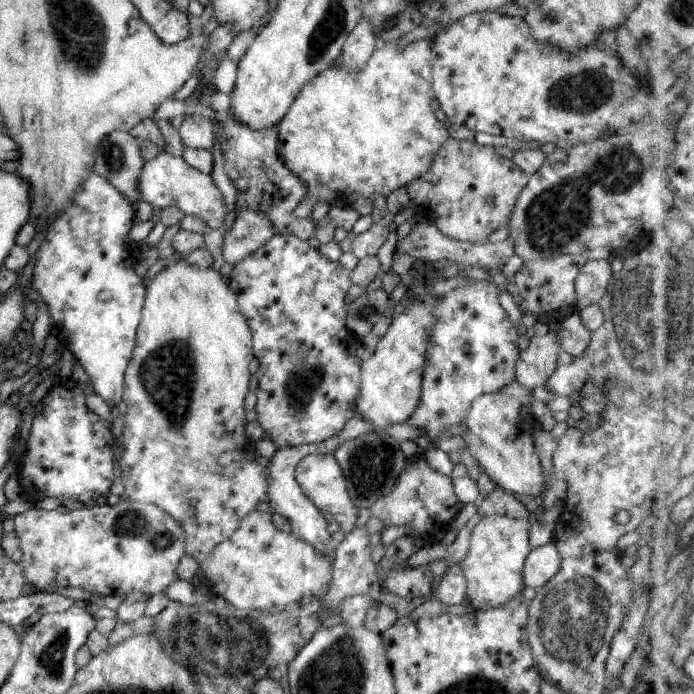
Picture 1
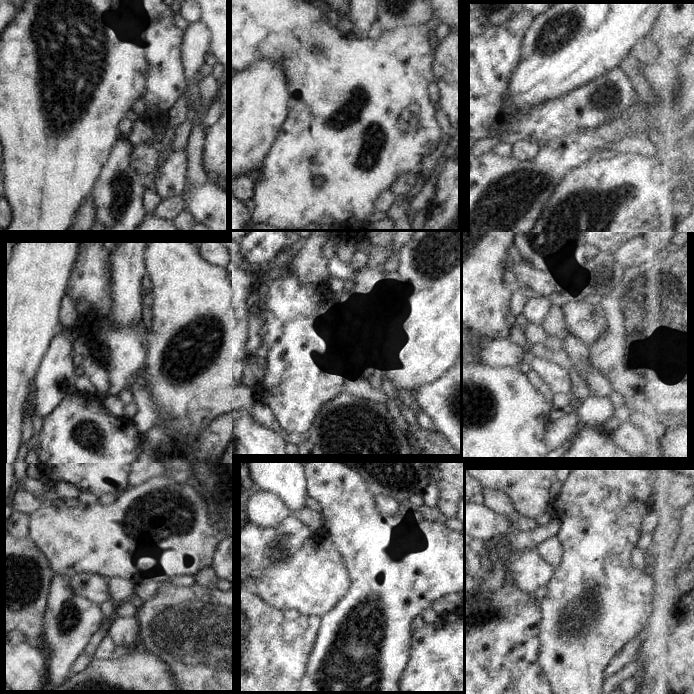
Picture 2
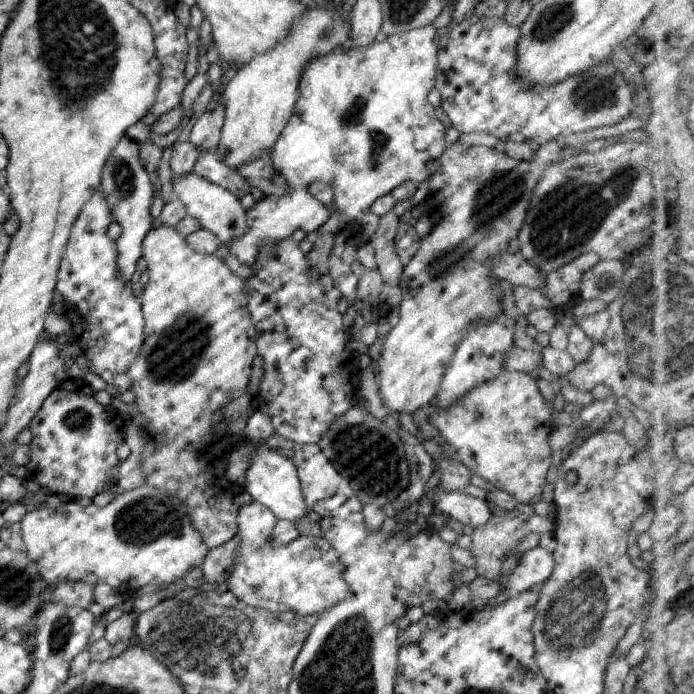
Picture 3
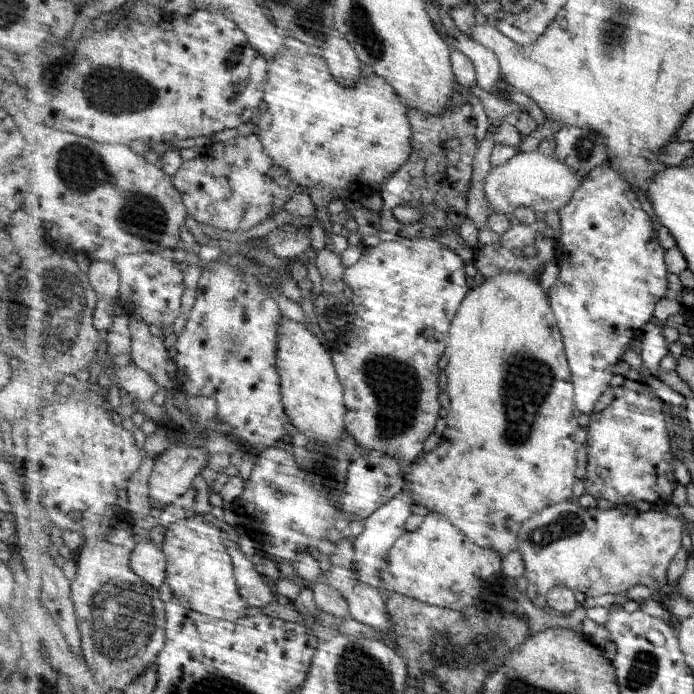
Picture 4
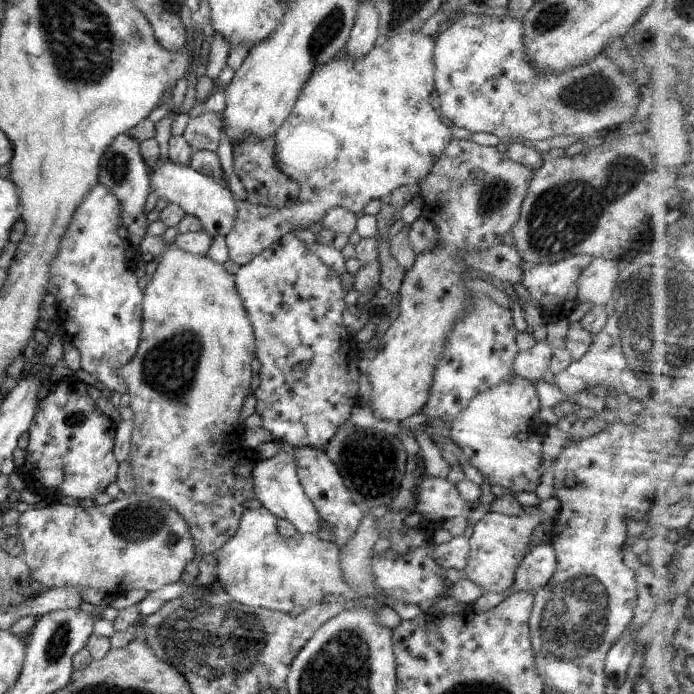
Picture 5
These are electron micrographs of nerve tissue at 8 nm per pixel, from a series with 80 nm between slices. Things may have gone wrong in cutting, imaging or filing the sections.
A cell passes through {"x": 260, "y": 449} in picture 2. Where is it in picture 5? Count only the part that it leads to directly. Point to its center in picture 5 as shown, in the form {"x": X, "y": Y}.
{"x": 275, "y": 483}

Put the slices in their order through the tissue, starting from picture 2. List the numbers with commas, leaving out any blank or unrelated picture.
2, 3, 5, 1, 4

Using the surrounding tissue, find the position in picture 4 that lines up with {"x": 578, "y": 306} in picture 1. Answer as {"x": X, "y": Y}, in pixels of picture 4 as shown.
{"x": 115, "y": 306}

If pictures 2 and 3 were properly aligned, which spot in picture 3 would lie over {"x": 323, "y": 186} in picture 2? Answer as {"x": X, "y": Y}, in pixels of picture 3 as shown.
{"x": 328, "y": 189}

